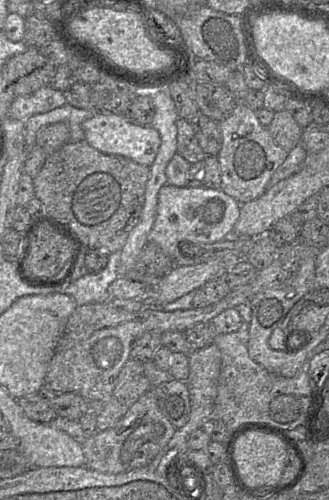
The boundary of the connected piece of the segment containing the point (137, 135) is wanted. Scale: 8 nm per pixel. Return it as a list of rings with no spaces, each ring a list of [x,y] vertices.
[[[95,113],[82,123],[85,141],[96,150],[128,158],[138,164],[150,167],[161,145],[161,137],[152,126],[139,126],[128,122],[122,114]]]

